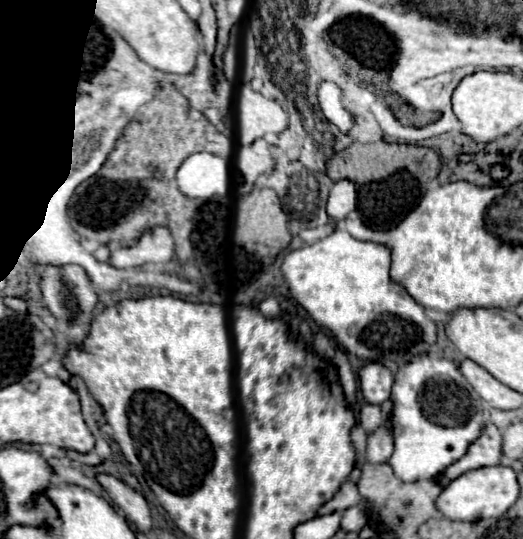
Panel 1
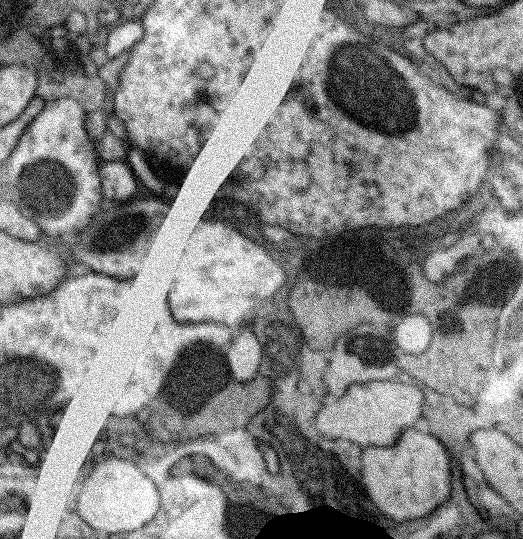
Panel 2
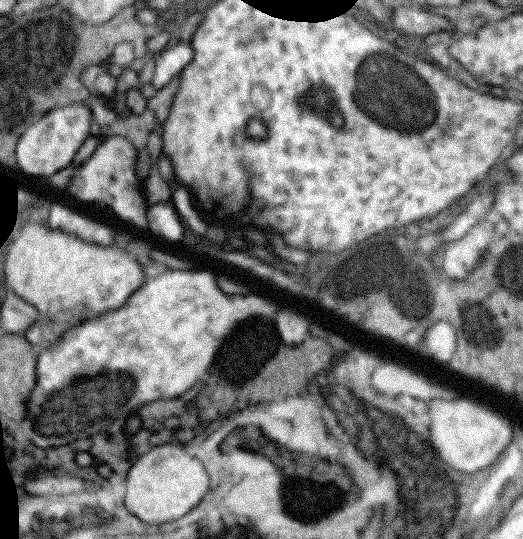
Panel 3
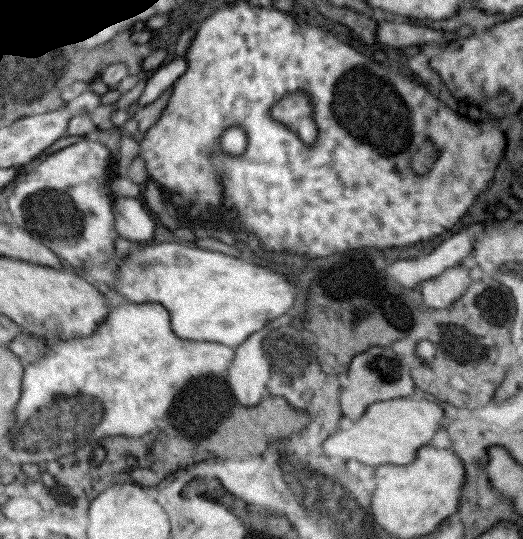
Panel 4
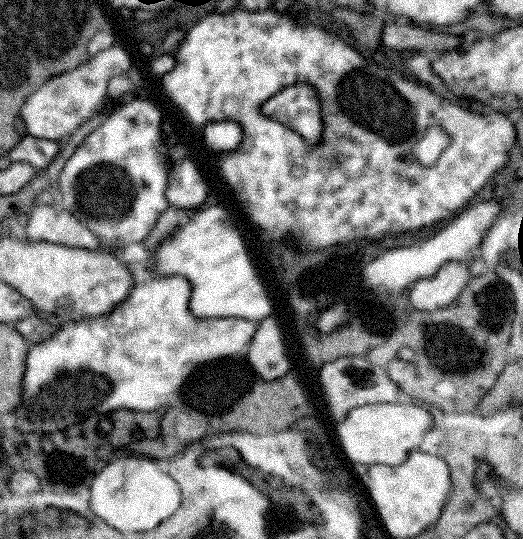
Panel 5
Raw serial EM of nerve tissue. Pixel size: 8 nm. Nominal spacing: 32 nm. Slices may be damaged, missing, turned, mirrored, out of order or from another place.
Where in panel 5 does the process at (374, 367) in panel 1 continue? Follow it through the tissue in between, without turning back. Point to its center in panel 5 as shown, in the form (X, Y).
(187, 187)

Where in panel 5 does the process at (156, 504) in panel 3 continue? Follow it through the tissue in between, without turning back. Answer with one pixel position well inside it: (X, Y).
(132, 494)

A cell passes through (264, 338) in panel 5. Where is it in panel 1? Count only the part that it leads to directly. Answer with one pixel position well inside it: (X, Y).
(341, 200)

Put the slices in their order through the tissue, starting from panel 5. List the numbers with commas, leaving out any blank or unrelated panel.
5, 4, 3, 2, 1

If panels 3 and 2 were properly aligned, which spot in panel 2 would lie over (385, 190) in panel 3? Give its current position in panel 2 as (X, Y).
(366, 186)

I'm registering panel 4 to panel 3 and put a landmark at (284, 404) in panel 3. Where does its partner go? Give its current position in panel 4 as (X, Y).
(237, 461)

